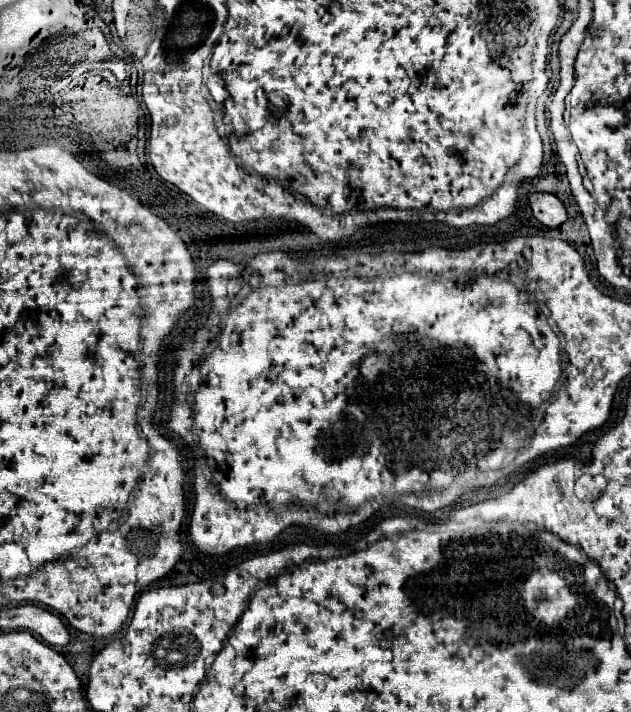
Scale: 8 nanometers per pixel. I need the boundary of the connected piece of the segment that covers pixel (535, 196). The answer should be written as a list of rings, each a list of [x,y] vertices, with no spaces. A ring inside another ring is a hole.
[[[529,192],[529,206],[533,216],[545,226],[561,226],[567,220],[567,212],[563,202],[555,194],[547,192]]]

